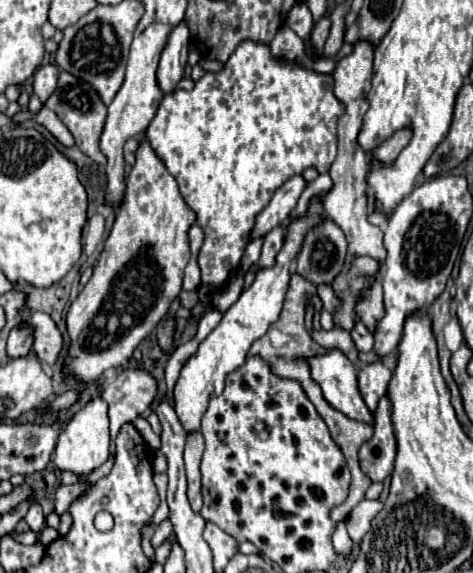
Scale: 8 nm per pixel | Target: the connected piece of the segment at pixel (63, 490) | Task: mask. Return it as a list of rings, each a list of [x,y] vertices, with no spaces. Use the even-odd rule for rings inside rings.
[[[59,483],[55,489],[55,511],[61,515],[63,511],[69,509],[71,501],[75,497],[79,497],[83,491],[87,491],[89,485],[87,483],[77,483],[77,485],[63,485]]]

